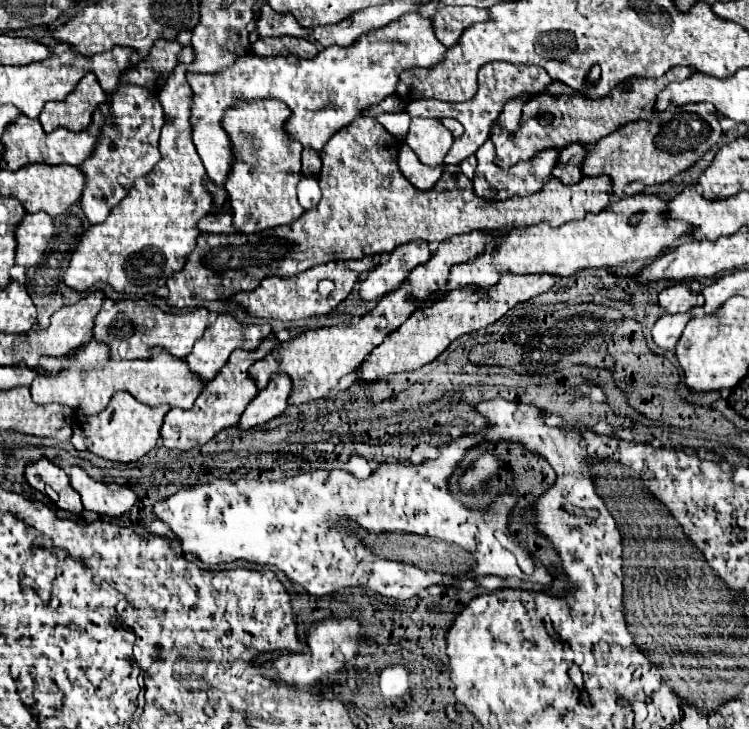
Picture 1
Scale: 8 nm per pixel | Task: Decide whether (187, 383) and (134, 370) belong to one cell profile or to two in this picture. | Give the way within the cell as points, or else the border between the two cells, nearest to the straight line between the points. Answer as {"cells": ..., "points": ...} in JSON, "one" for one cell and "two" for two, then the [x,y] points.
{"cells":"one","points":[[160,373]]}

